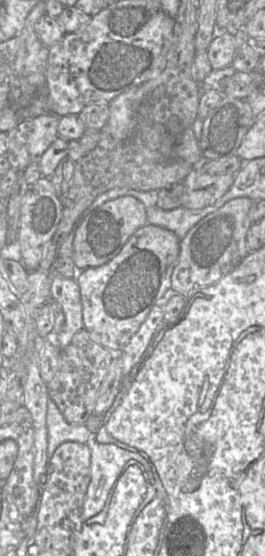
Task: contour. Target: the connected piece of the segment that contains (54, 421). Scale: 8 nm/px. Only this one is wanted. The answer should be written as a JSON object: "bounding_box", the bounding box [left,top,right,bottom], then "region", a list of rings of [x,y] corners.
{"bounding_box":[46,398,95,460],"region":[[[50,398],[47,404],[46,424],[48,431],[48,460],[64,442],[88,444],[90,440],[95,440],[85,424],[70,424],[67,422],[58,406]]]}

